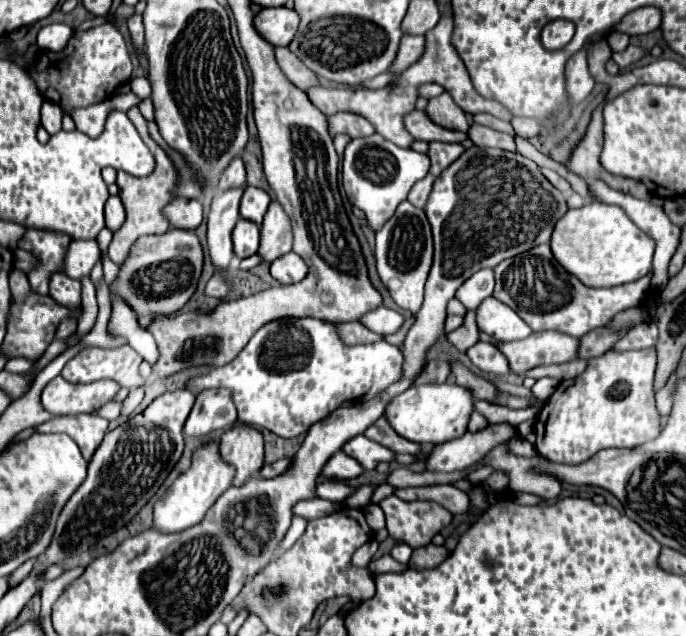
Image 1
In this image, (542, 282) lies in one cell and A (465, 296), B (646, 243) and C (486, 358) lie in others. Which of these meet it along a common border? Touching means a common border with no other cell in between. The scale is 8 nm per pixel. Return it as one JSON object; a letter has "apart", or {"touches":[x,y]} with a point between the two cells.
{"A":{"touches":[494,281]},"B":{"touches":[584,283]},"C":"apart"}

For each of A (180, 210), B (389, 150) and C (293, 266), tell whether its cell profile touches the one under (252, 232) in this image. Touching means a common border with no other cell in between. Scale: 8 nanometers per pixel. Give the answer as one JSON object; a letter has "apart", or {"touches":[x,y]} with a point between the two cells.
{"A":"apart","B":"apart","C":"apart"}

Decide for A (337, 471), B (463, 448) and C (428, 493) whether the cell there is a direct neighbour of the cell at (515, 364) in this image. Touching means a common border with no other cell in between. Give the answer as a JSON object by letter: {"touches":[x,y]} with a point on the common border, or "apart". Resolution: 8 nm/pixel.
{"A":"apart","B":"apart","C":"apart"}

